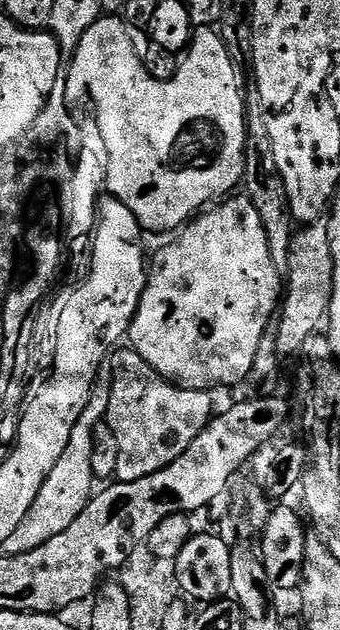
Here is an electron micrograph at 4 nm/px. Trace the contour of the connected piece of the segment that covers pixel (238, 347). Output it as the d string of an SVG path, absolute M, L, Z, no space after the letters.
M237 193L228 201L220 205L213 205L204 213L196 216L188 225L180 228L179 236L174 243L169 243L161 251L161 256L157 259L157 268L152 268L148 276L145 293L141 298L141 305L137 310L137 316L133 319L133 326L129 328L128 338L133 339L132 350L138 351L162 377L170 383L176 383L178 387L190 389L214 389L213 387L233 387L236 383L241 383L249 374L254 374L257 367L257 354L261 348L261 343L267 338L265 331L269 327L269 322L274 322L279 311L279 304L283 299L283 277L275 269L275 261L271 253L271 245L267 241L267 229L263 225L263 217L259 217L259 209L244 194Z

